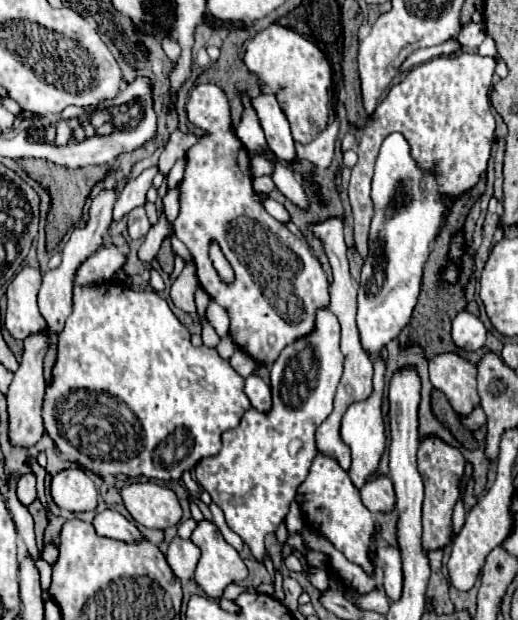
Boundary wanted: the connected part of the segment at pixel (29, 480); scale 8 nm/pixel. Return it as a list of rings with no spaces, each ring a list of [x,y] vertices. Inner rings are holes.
[[[33,474],[21,476],[21,480],[17,484],[17,498],[19,498],[19,502],[23,506],[29,506],[37,498],[37,492],[35,492],[35,476]]]

